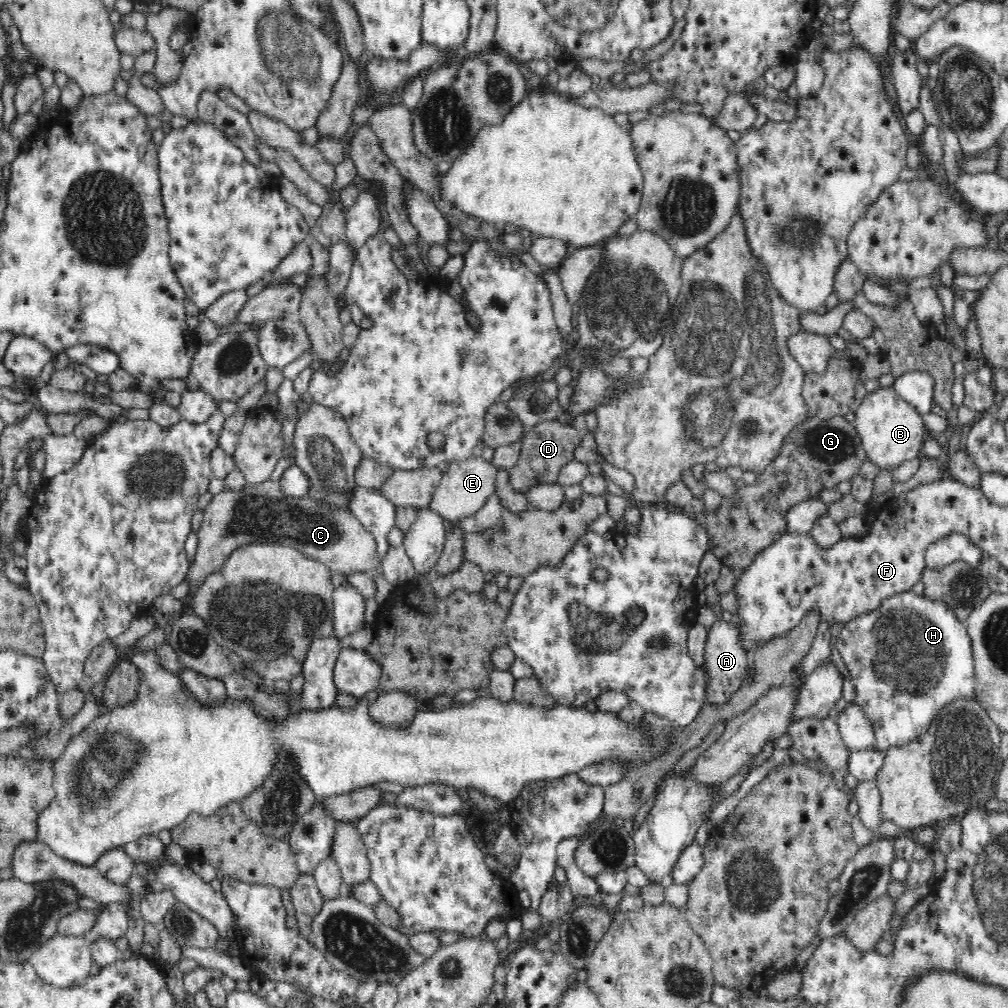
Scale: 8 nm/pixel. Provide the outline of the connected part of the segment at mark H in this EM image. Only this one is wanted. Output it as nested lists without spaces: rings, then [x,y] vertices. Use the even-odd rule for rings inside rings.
[[[912,591],[893,594],[878,608],[861,613],[845,624],[839,631],[836,645],[856,687],[855,702],[872,723],[875,748],[883,753],[888,748],[908,745],[914,738],[920,737],[928,729],[937,710],[954,697],[971,697],[978,701],[970,635],[965,623],[942,601],[934,601],[924,595],[916,596]]]

